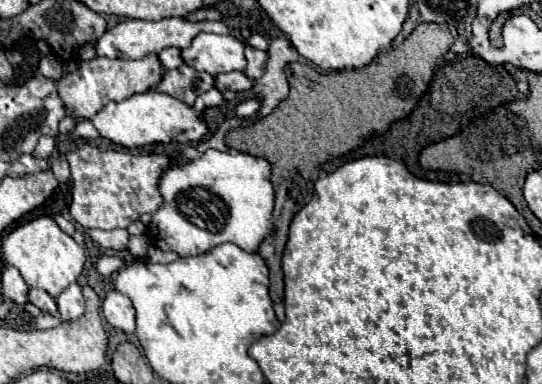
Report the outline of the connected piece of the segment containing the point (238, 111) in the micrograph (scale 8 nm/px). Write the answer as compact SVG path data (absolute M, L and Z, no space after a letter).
M249 99L249 101L243 101L239 103L235 109L233 109L233 115L239 117L239 119L247 119L247 117L253 117L259 109L259 101L257 99Z

